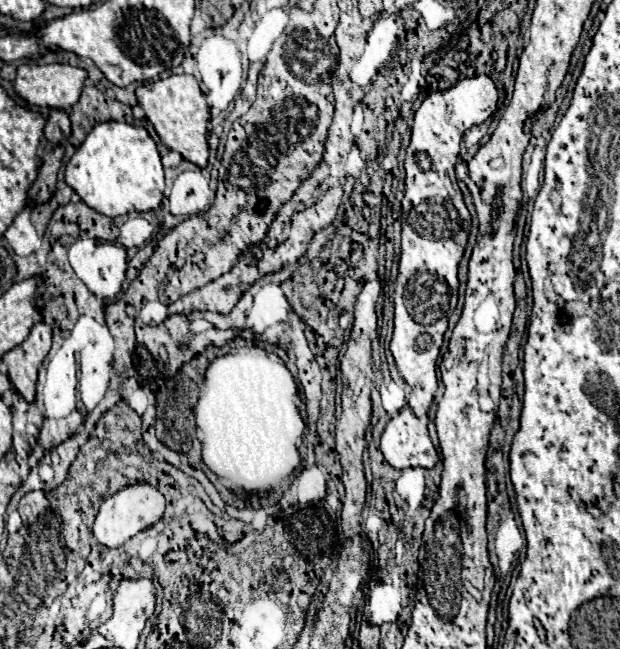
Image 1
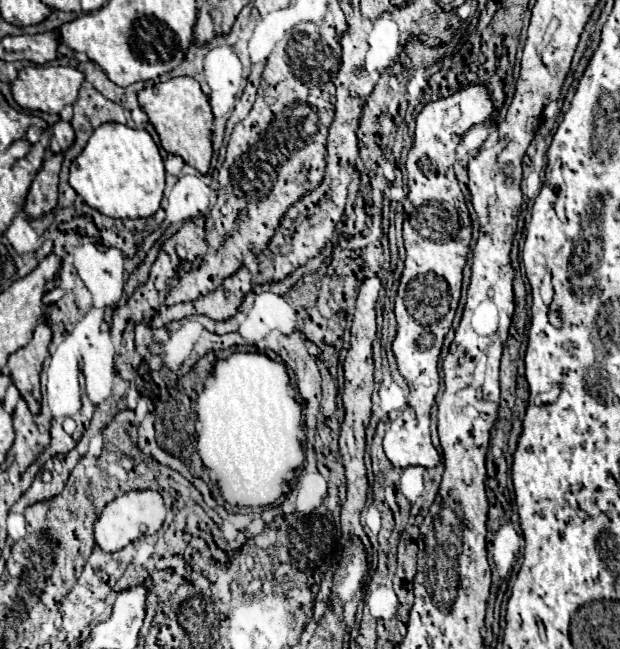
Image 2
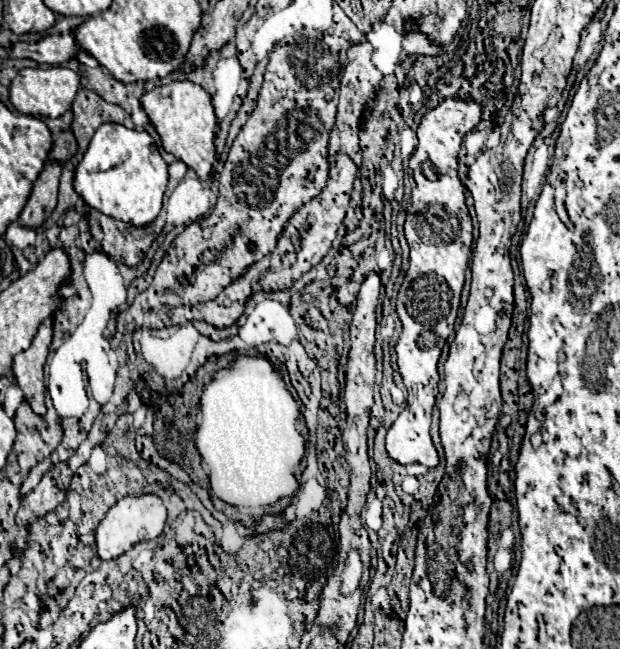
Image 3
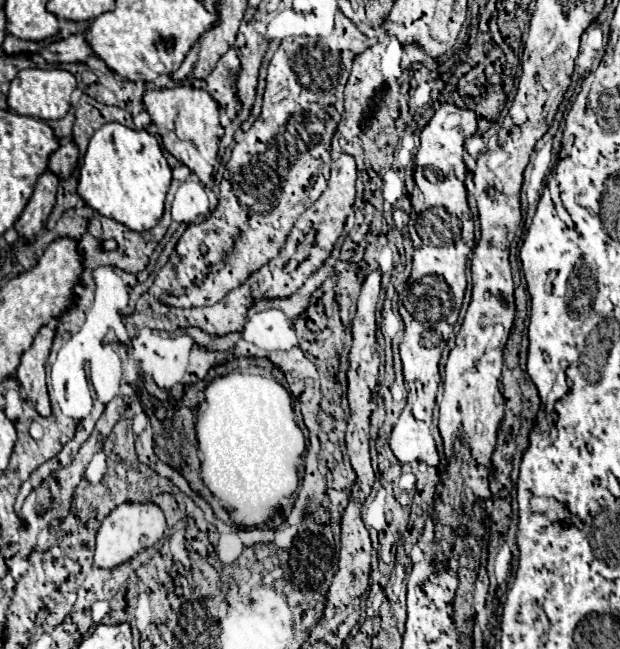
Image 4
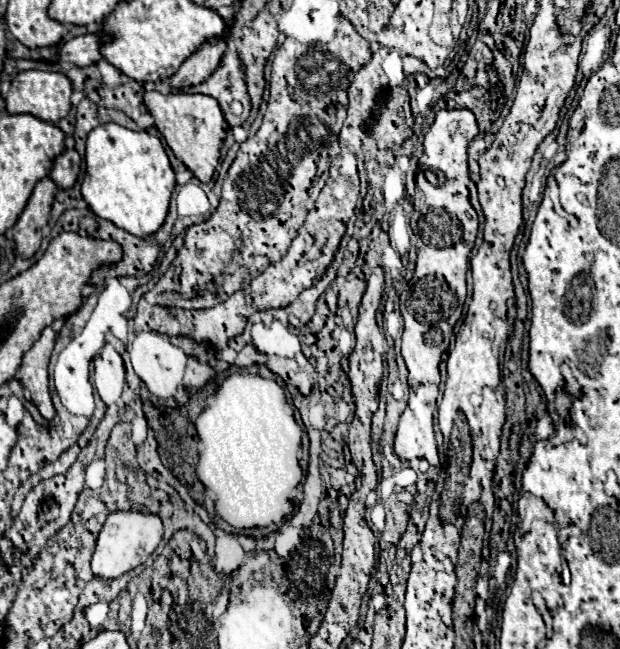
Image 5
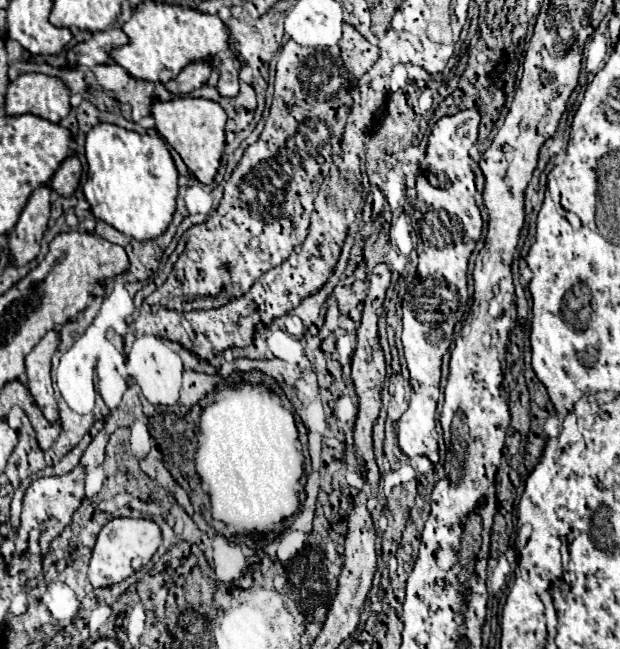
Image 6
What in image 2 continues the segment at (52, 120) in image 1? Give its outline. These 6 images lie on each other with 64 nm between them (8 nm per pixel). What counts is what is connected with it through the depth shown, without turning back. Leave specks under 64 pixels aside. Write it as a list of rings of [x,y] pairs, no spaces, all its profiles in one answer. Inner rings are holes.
[[[58,120],[50,126],[50,132],[52,132],[52,138],[50,138],[50,148],[52,152],[64,152],[66,148],[72,146],[74,142],[74,132],[72,132],[72,126],[70,122],[66,120]]]

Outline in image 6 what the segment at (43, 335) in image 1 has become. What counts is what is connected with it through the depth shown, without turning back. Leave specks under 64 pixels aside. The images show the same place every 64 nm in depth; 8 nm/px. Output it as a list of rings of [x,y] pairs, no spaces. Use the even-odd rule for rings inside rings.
[[[48,330],[46,336],[26,356],[26,386],[34,396],[36,406],[50,422],[58,418],[58,406],[50,380],[50,360],[58,348],[58,342],[58,334],[54,330]]]

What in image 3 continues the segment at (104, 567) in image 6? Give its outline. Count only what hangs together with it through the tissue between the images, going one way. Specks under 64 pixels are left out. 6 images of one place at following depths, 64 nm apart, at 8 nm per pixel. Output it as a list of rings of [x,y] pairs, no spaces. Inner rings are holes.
[[[144,494],[144,496],[124,496],[118,500],[102,518],[102,522],[96,528],[96,544],[98,544],[98,556],[102,560],[118,558],[126,550],[130,550],[136,542],[152,540],[156,538],[166,526],[166,508],[162,500],[156,494]]]

